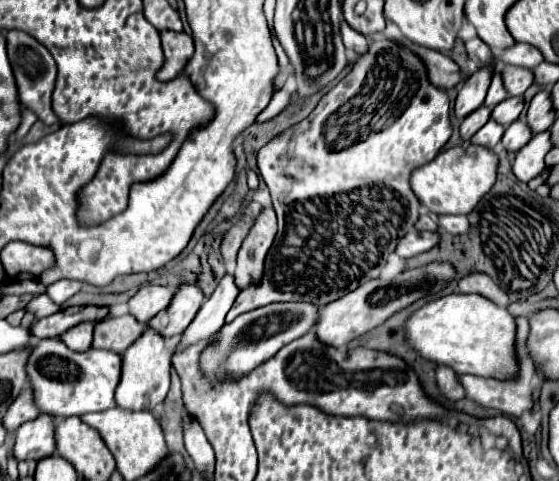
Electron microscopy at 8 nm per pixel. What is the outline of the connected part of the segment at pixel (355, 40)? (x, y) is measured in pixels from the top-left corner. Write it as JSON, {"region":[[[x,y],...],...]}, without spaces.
{"region":[[[344,19],[340,21],[340,33],[342,33],[342,41],[344,41],[344,47],[346,49],[352,49],[352,51],[356,51],[356,53],[364,53],[366,51],[366,47],[368,47],[368,41],[366,41],[366,37],[362,35],[362,33],[358,33],[358,31],[354,31]]]}

